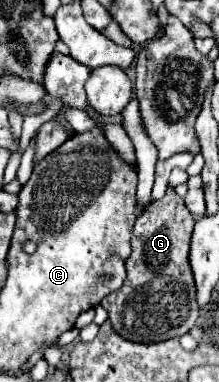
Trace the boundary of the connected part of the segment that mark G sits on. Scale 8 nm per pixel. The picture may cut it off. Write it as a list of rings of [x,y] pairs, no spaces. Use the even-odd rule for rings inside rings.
[[[165,194],[161,200],[153,200],[151,206],[139,214],[131,246],[133,252],[127,258],[127,280],[123,286],[101,300],[109,312],[113,330],[141,344],[165,342],[187,334],[199,318],[199,304],[195,296],[195,280],[189,264],[189,242],[195,220],[185,208],[183,198],[177,194]],[[173,278],[173,280],[159,280]]]

